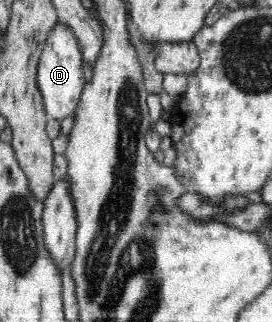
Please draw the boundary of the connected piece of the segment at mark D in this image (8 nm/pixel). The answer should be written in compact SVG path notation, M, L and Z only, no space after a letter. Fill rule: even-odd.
M57 21L57 25L50 31L48 40L45 42L37 67L38 90L44 99L44 110L48 120L63 120L75 114L86 83L82 73L82 63L83 58L76 36L68 26Z

